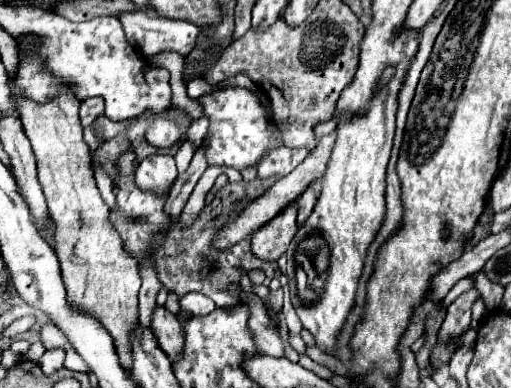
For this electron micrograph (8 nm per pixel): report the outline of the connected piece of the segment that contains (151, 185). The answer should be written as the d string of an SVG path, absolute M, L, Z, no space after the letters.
M172 155L146 157L134 175L136 185L142 191L154 193L154 195L166 195L168 189L174 185L176 177L178 177L178 171Z

